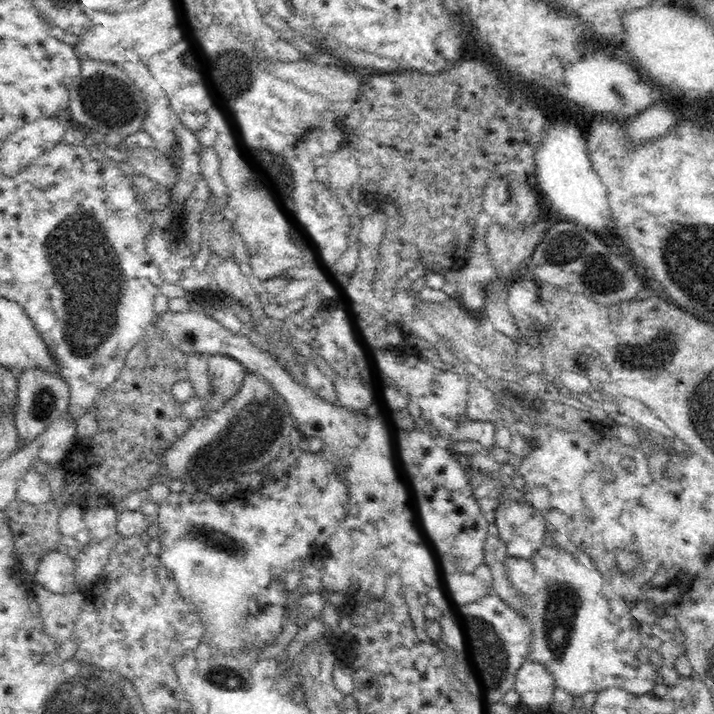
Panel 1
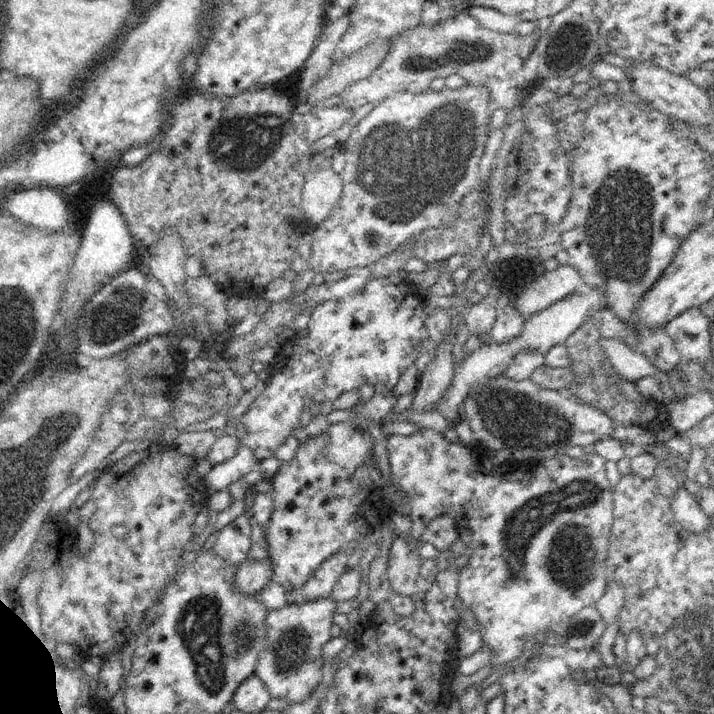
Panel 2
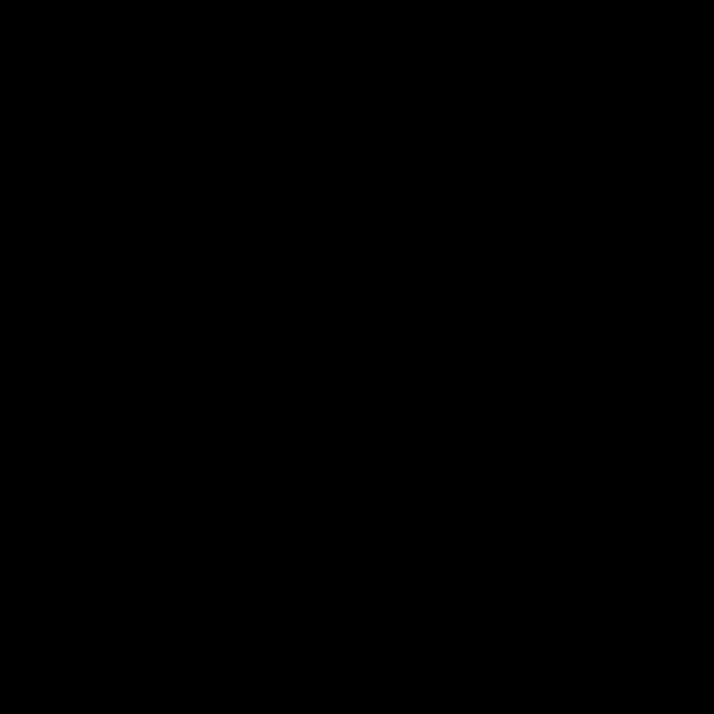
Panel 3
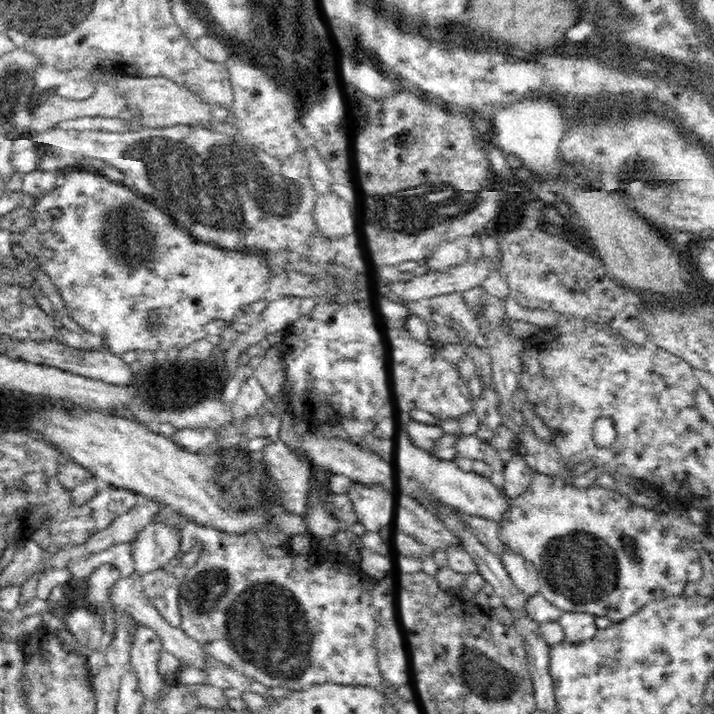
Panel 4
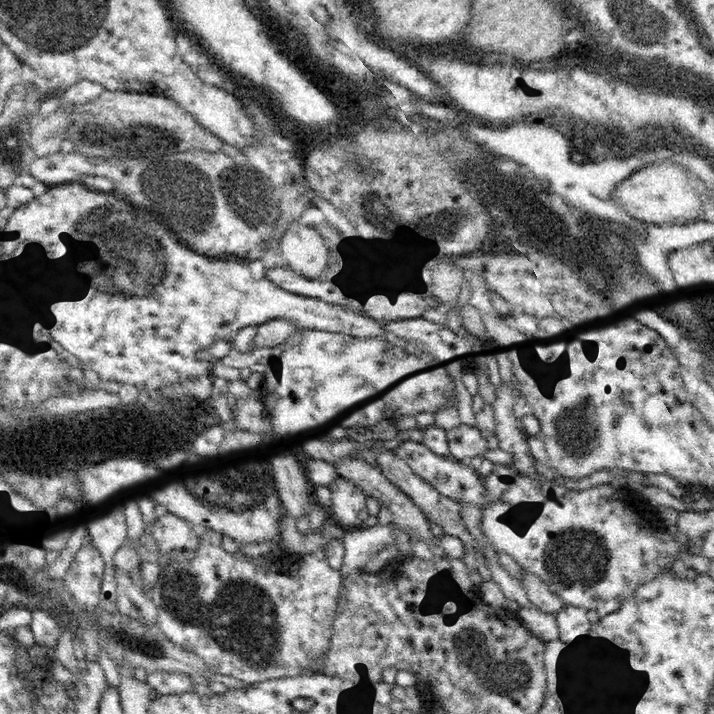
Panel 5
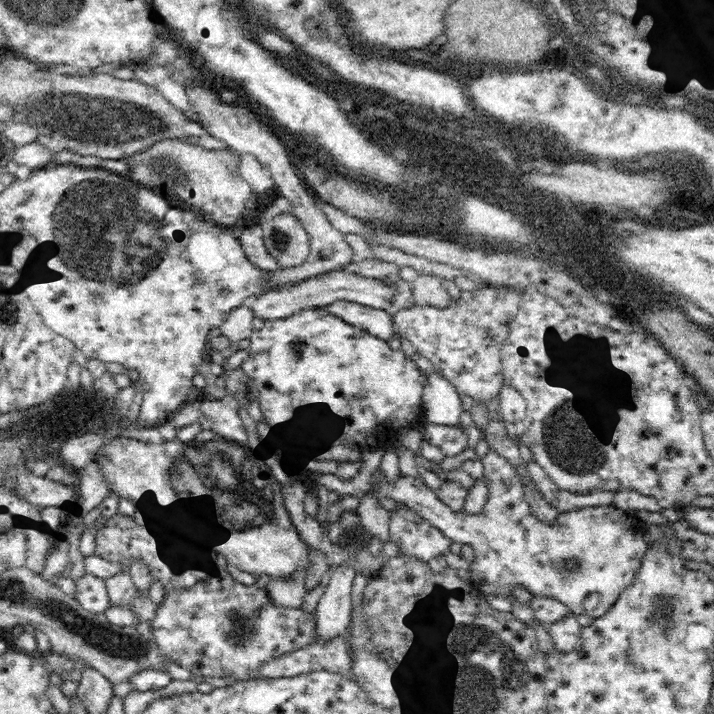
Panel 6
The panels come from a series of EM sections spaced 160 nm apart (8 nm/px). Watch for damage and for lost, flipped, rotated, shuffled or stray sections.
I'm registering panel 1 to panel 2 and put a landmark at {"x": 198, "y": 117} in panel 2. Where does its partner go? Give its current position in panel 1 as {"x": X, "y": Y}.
{"x": 449, "y": 88}

